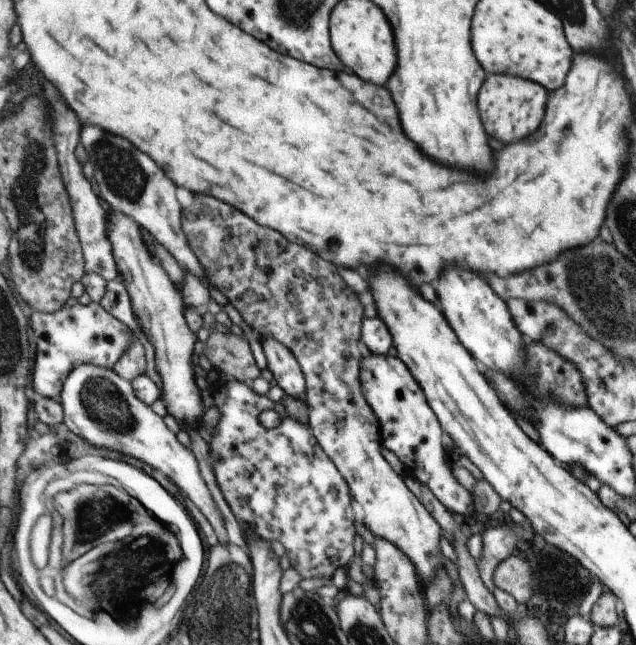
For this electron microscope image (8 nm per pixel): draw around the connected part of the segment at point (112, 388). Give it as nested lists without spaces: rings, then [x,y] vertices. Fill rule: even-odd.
[[[86,364],[79,366],[67,378],[59,401],[64,406],[63,425],[66,428],[95,446],[105,446],[117,452],[121,448],[121,452],[129,454],[135,462],[151,464],[153,470],[163,470],[163,474],[167,474],[187,494],[187,498],[193,500],[193,504],[207,516],[207,520],[215,528],[215,534],[219,536],[219,542],[227,542],[225,522],[217,510],[207,482],[201,476],[201,468],[195,454],[177,440],[175,432],[165,424],[163,417],[138,397],[132,382],[121,378],[114,370]]]

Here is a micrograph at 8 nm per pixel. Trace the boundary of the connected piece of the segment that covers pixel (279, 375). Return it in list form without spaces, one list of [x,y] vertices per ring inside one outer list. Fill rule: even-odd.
[[[263,337],[260,341],[267,360],[268,376],[283,390],[284,396],[301,398],[305,389],[305,376],[298,360],[275,338]]]

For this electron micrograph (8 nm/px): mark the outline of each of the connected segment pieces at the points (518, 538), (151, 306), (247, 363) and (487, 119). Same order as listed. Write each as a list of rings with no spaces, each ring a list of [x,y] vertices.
[[[501,524],[501,526],[488,527],[482,532],[481,556],[475,560],[477,570],[485,588],[492,592],[495,588],[493,584],[493,572],[499,562],[511,555],[517,544],[530,544],[533,532],[521,524]]]
[[[111,210],[106,216],[106,229],[113,245],[113,258],[117,272],[131,296],[131,306],[142,332],[146,335],[155,351],[155,368],[162,381],[162,398],[167,413],[183,428],[195,428],[200,433],[206,430],[203,426],[203,414],[207,408],[202,404],[201,388],[195,384],[193,371],[193,350],[199,341],[191,330],[186,318],[186,299],[171,280],[164,266],[153,262],[154,255],[146,248],[143,228],[135,218],[129,218],[125,212]]]
[[[218,328],[211,332],[205,341],[205,355],[216,370],[222,371],[229,378],[246,382],[249,386],[252,386],[253,380],[264,376],[255,362],[251,344],[245,337],[232,334],[227,329]]]
[[[508,74],[489,76],[487,82],[483,84],[483,90],[479,90],[479,114],[485,112],[483,126],[487,126],[487,134],[501,142],[513,142],[531,134],[541,122],[545,98],[547,94],[543,86],[531,82],[530,79]]]

